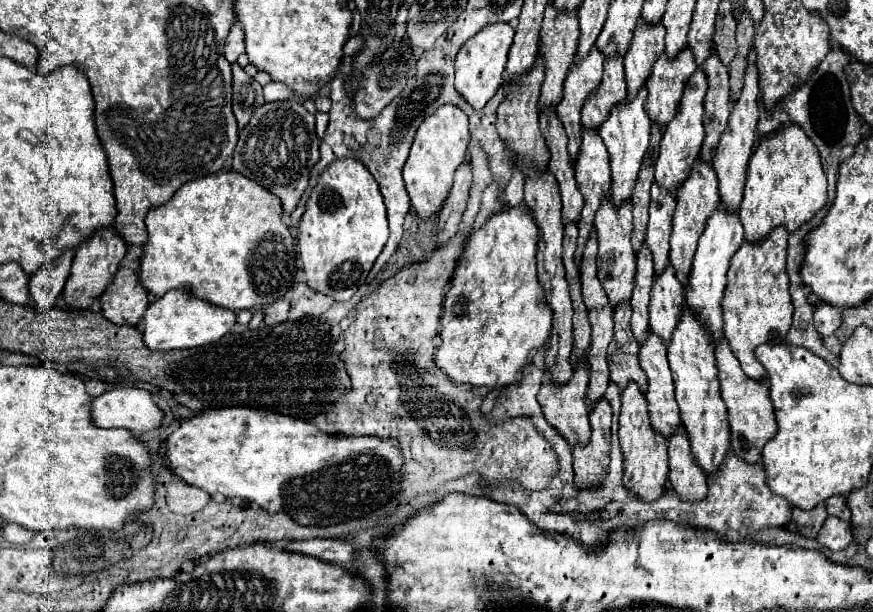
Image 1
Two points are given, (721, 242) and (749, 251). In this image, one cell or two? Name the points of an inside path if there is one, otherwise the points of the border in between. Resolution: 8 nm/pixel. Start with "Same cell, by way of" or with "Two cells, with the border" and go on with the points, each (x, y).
Two cells, with the border (723, 327), (721, 303), (724, 288), (727, 284), (729, 263), (745, 239)

